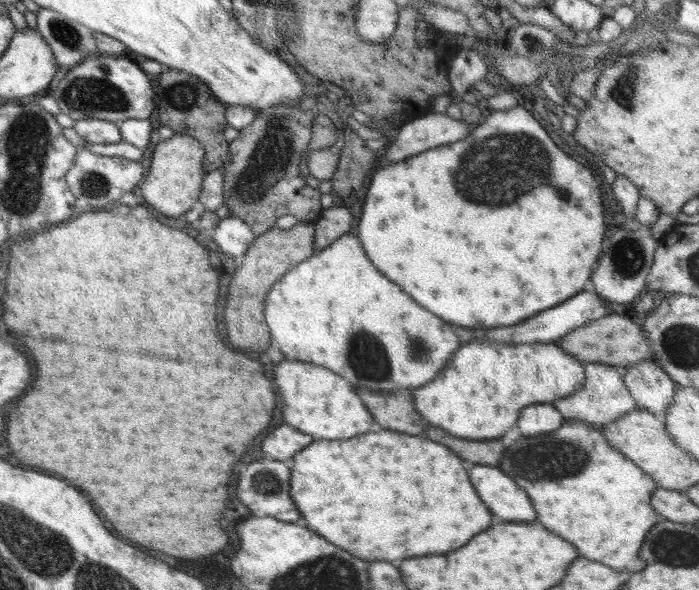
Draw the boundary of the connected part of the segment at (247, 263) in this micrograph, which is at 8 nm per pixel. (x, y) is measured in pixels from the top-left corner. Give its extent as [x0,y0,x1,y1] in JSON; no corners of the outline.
[224,222,315,350]

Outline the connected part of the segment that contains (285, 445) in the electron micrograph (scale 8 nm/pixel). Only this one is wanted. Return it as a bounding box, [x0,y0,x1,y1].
[262,426,316,462]

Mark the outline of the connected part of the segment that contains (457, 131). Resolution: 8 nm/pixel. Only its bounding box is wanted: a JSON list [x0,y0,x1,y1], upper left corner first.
[386,112,471,162]

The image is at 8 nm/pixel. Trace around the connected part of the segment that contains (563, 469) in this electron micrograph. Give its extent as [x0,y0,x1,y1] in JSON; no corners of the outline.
[500,421,662,572]

